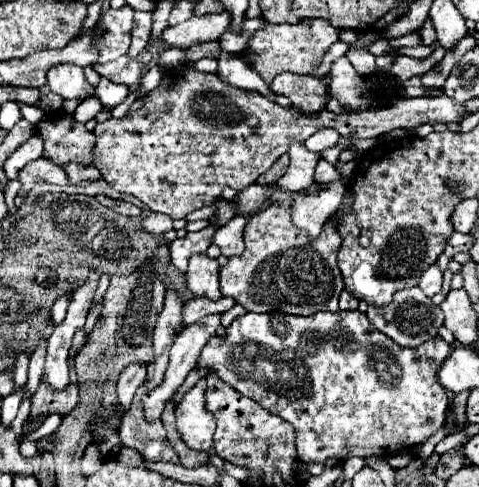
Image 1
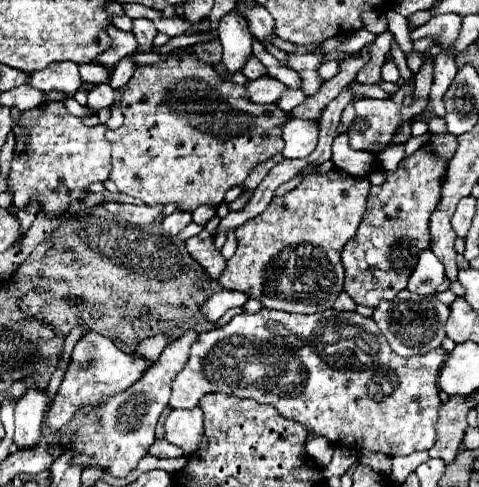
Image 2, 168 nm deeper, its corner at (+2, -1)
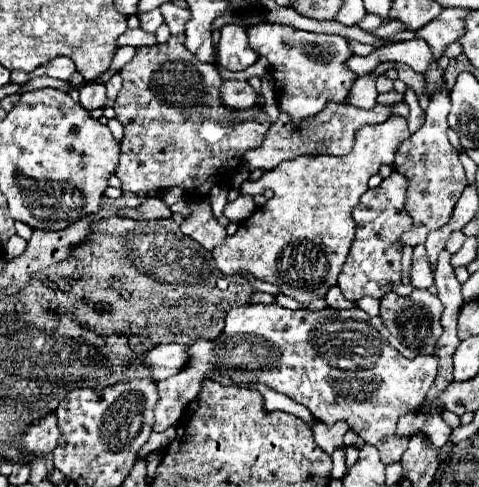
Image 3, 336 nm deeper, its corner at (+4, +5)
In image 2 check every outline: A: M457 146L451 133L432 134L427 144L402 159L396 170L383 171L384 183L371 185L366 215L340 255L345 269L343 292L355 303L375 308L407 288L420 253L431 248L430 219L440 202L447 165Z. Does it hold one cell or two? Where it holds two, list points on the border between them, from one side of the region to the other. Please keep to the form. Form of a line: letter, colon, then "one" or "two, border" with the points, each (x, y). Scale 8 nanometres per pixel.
A: two, border (427, 144), (441, 157), (448, 160)

